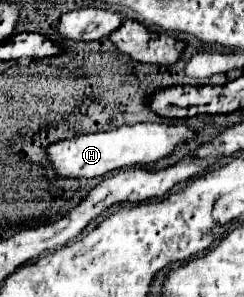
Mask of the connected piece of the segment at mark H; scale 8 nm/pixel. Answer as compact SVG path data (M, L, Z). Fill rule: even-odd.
M136 123L136 125L122 125L114 131L106 133L92 133L92 135L80 135L76 139L66 139L58 141L48 147L48 157L54 163L54 169L58 175L64 177L102 177L104 173L112 173L118 169L126 167L136 167L136 165L154 165L156 161L170 157L180 143L188 143L196 137L196 131L186 127L186 125L160 125L160 123Z

